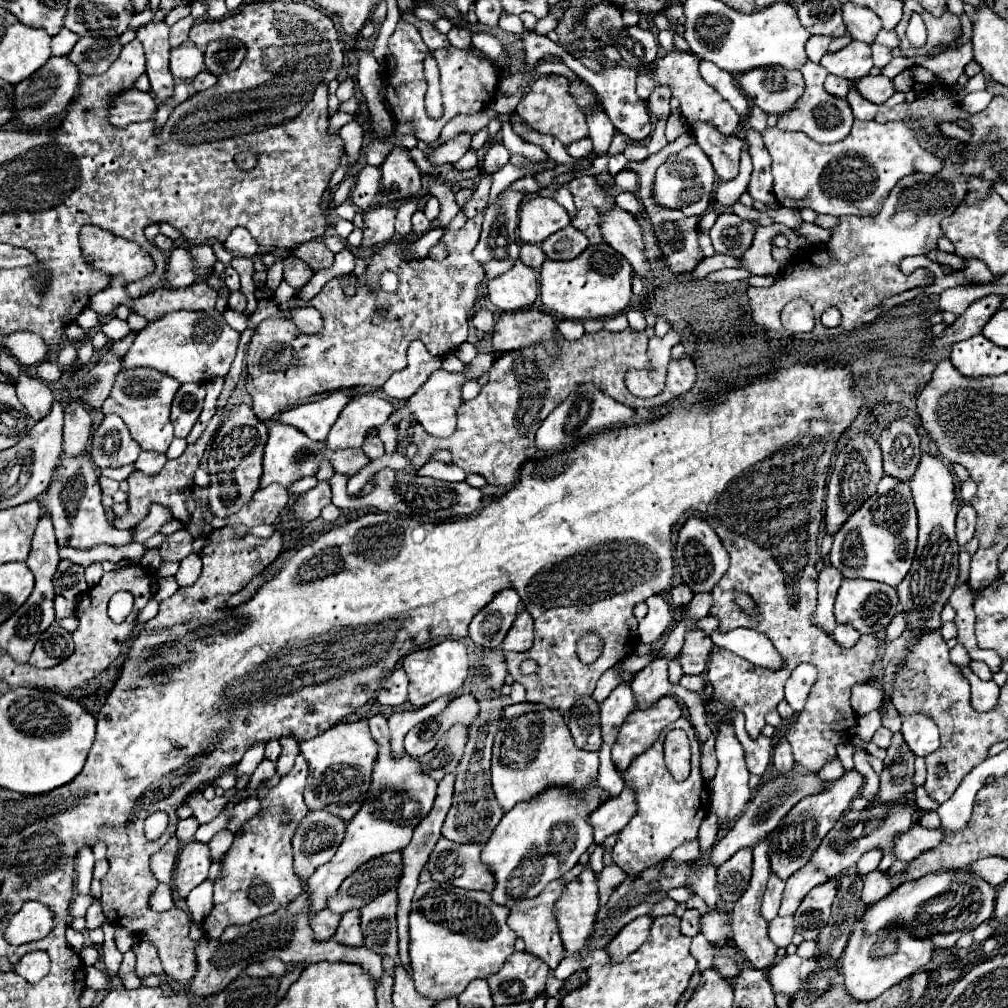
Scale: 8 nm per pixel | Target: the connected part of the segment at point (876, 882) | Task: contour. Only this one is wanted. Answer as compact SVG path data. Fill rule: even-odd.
M879 870L867 874L863 878L865 886L863 886L863 894L861 894L861 902L863 902L863 910L871 908L875 902L879 902L881 898L885 898L887 894L893 892L893 886L891 882L887 880L885 874L881 874Z

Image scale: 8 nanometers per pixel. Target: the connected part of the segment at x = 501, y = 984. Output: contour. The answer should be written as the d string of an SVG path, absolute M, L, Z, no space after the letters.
M513 952L505 960L503 968L487 978L487 984L497 1006L517 1004L529 1002L543 992L547 974L549 966L537 956L529 952Z

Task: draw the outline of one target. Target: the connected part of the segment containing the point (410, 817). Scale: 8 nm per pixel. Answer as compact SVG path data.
M383 714L371 716L369 718L369 728L373 734L373 740L379 746L379 754L373 766L371 774L371 784L367 798L359 812L353 816L353 820L347 826L347 836L343 844L339 846L337 854L315 874L307 880L309 882L309 892L311 892L311 914L317 914L319 910L325 908L325 902L329 896L333 896L341 882L353 874L361 864L367 860L373 860L377 856L403 850L411 842L411 834L415 826L429 814L433 808L433 798L435 798L435 788L437 784L433 782L431 776L427 776L419 762L413 760L411 756L403 754L401 758L391 756L391 746L389 746L389 728L387 728L387 718Z

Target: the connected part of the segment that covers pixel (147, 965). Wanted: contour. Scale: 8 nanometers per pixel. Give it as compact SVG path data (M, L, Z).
M139 940L133 944L133 952L137 954L137 976L143 978L151 972L159 972L159 978L161 978L161 986L165 988L165 984L169 984L163 968L161 968L161 962L159 962L159 954L155 952L155 946L153 944L147 944L147 940Z

